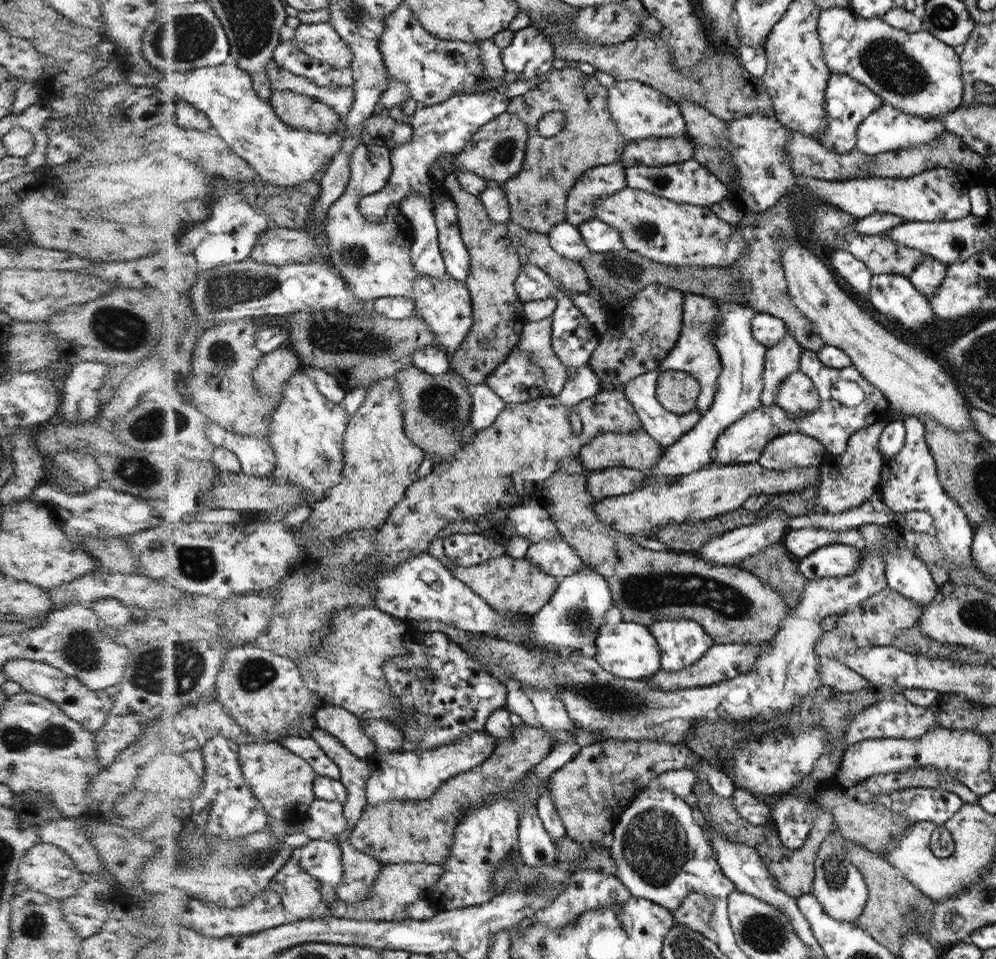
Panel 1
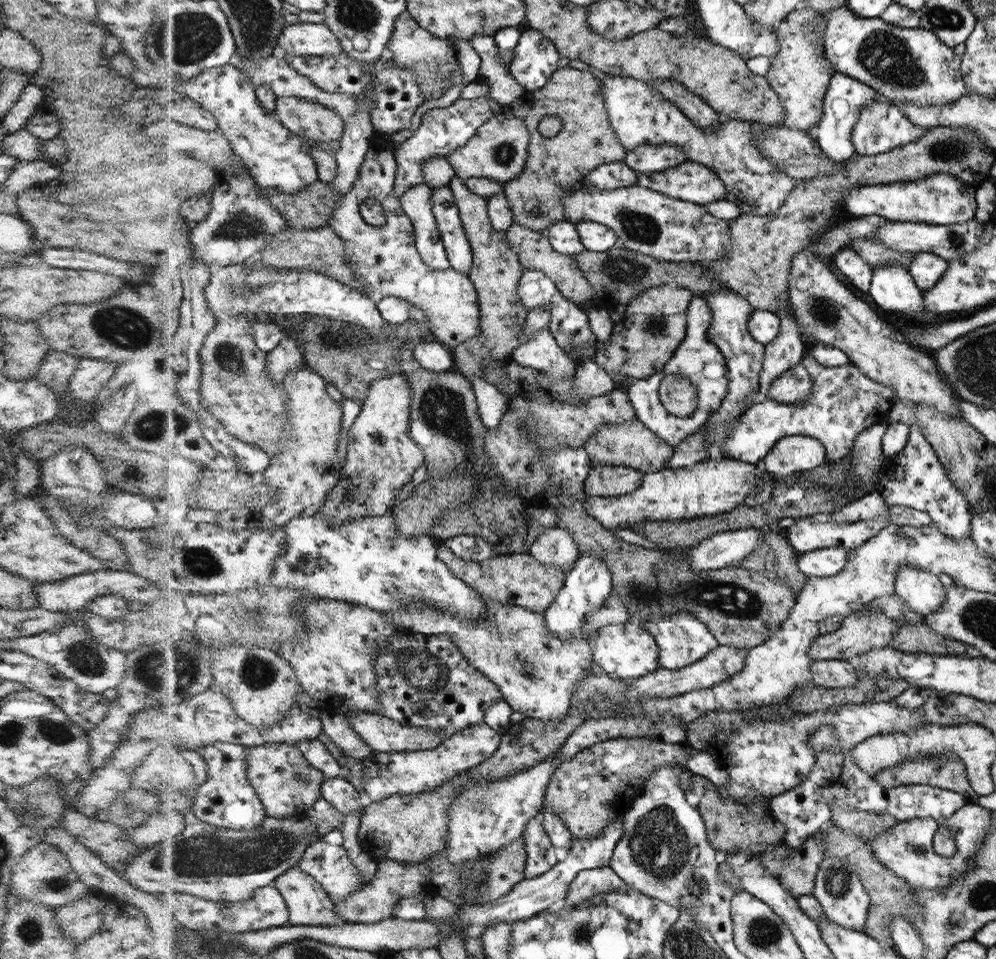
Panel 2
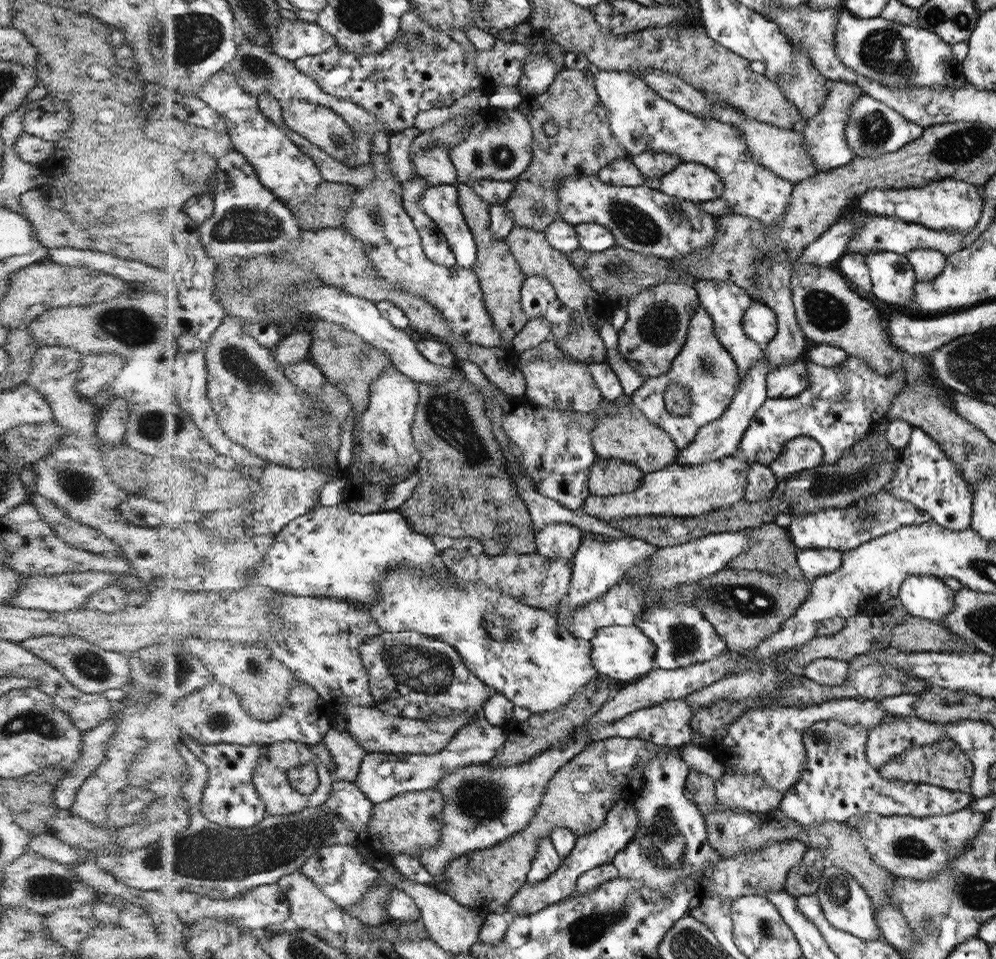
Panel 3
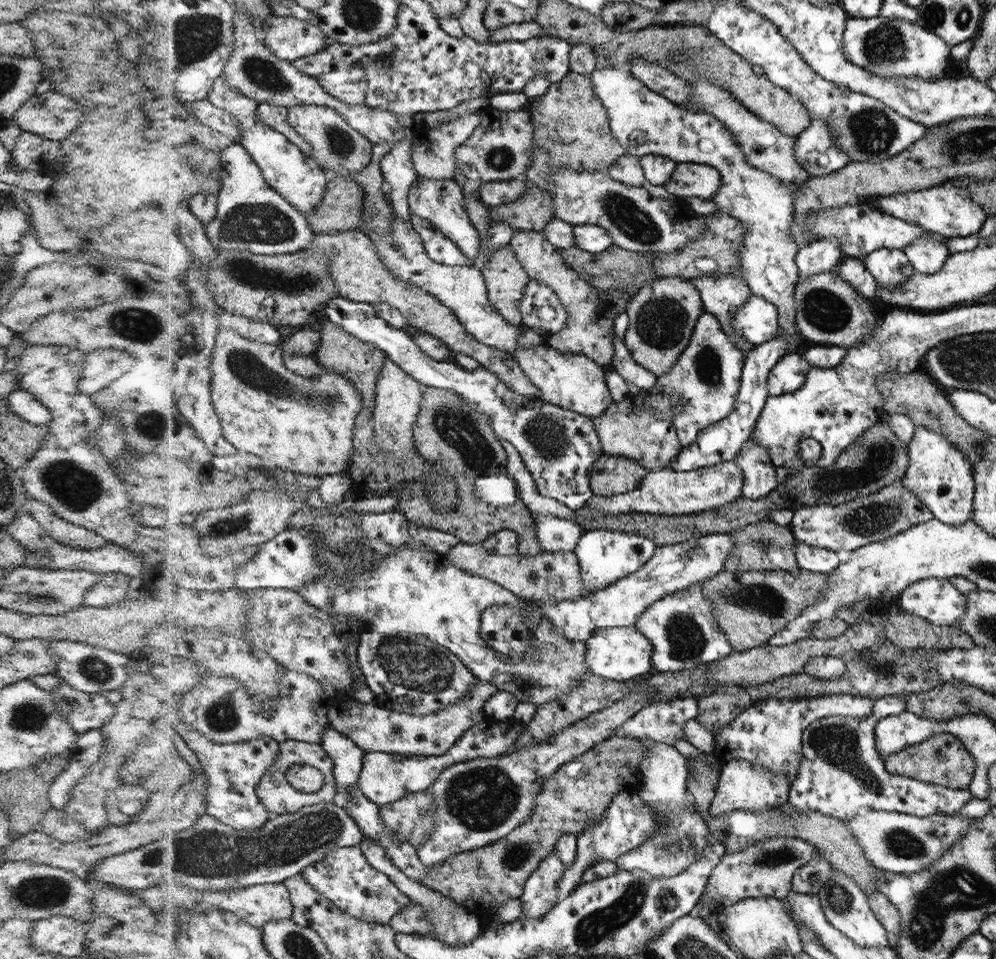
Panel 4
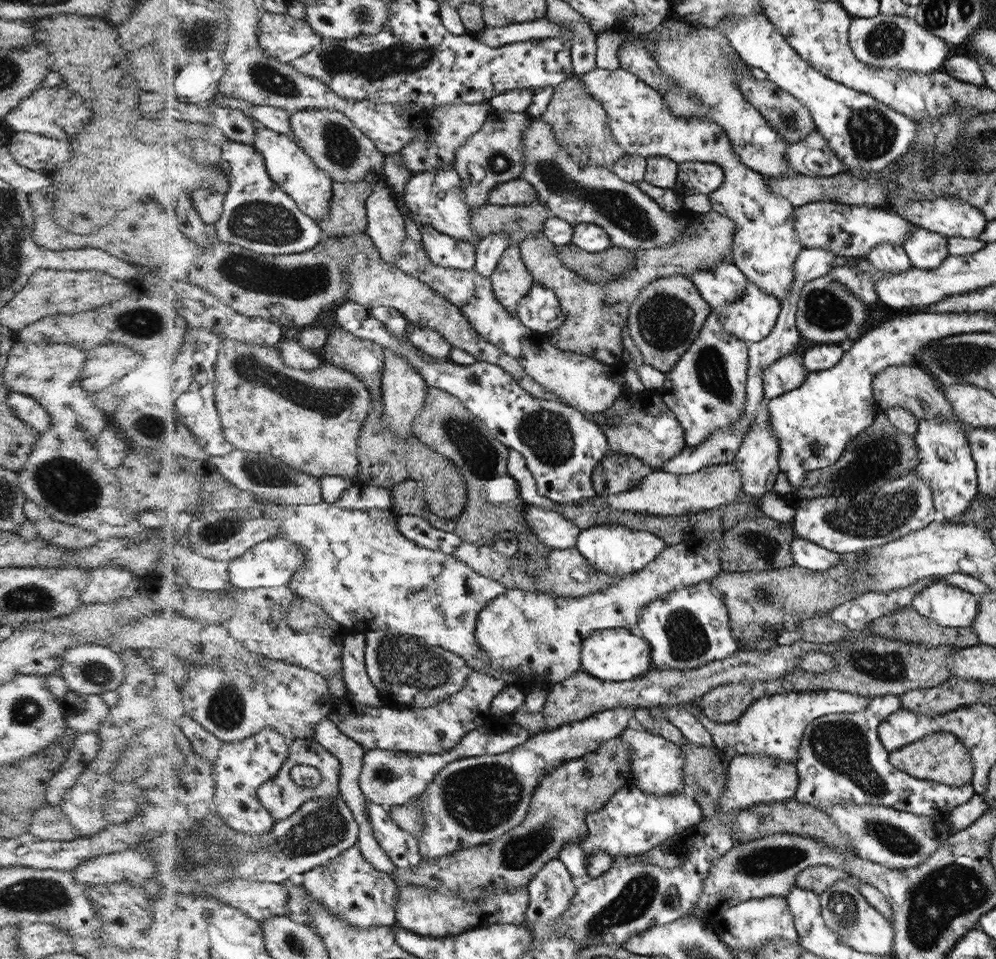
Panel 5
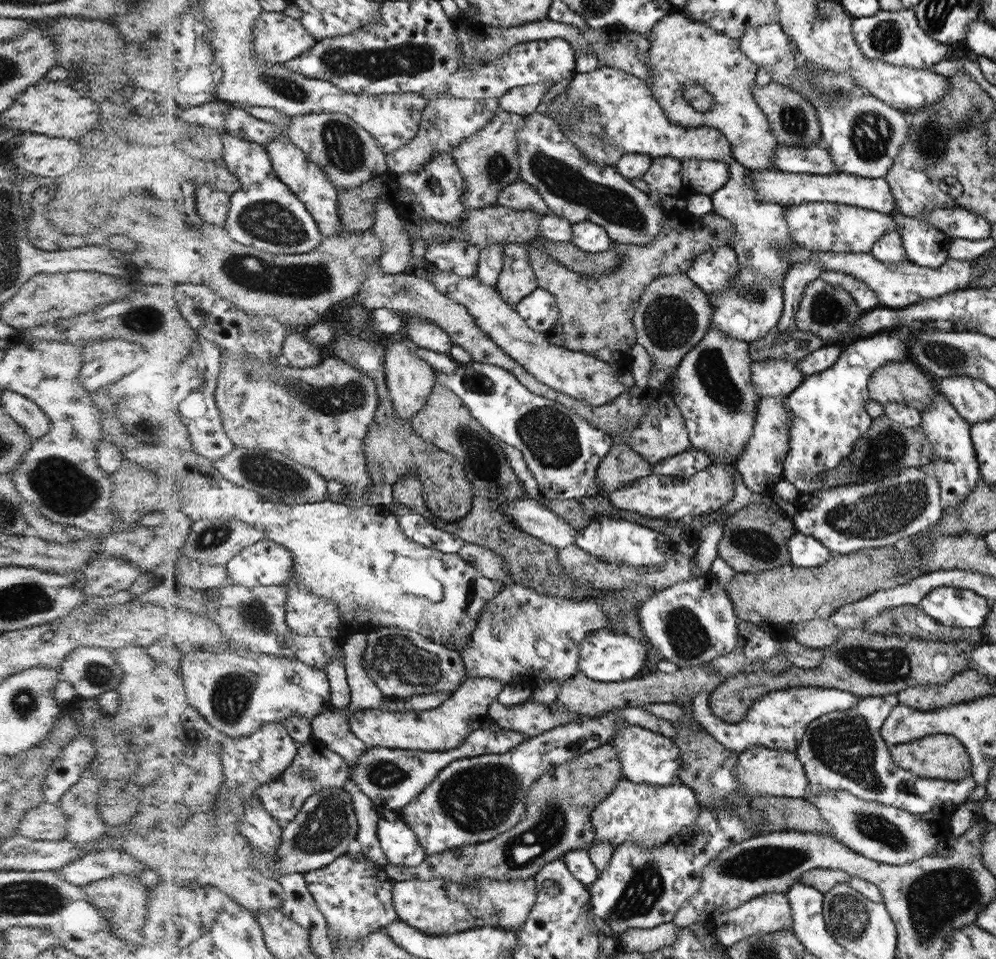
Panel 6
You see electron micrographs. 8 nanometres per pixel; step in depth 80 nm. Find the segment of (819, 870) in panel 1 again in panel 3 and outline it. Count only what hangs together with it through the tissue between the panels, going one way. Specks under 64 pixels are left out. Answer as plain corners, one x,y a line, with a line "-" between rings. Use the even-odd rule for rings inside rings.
826,863
824,870
820,872
819,889
815,892
815,895
822,903
828,922
832,925
840,930
848,931
866,942
871,940
884,941
876,922
870,895
848,871
844,871
836,865

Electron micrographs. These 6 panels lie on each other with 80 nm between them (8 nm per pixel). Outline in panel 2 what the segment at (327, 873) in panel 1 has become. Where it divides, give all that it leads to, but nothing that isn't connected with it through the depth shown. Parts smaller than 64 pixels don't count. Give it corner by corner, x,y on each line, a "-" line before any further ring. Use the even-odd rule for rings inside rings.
326,841
317,842
307,850
299,865
323,882
334,901
345,902
367,884
344,844
338,846

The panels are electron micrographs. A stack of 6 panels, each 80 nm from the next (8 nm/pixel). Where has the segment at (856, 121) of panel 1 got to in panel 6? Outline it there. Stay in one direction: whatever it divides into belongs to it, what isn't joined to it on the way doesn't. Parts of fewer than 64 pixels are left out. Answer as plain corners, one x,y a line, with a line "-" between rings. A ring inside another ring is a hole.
822,141
808,148
778,144
773,158
776,170
786,173
828,175
838,172
829,150

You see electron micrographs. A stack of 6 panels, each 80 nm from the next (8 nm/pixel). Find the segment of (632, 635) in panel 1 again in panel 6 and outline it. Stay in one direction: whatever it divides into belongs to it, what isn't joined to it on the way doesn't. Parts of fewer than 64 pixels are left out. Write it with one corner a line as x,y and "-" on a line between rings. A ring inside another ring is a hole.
612,628
592,631
580,643
578,672
598,682
620,682
635,679
646,669
647,647
631,635
618,633

